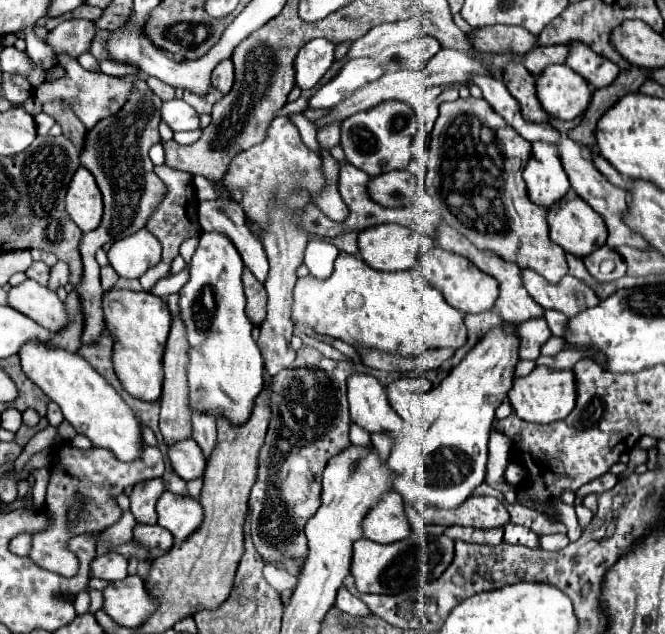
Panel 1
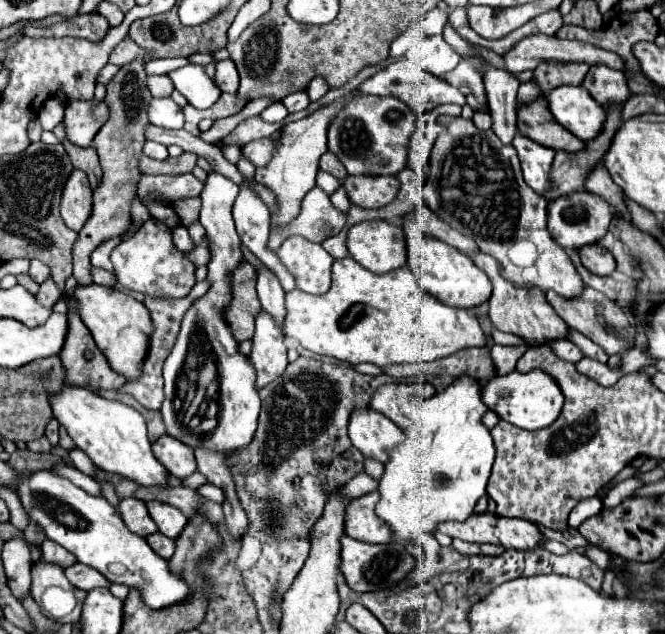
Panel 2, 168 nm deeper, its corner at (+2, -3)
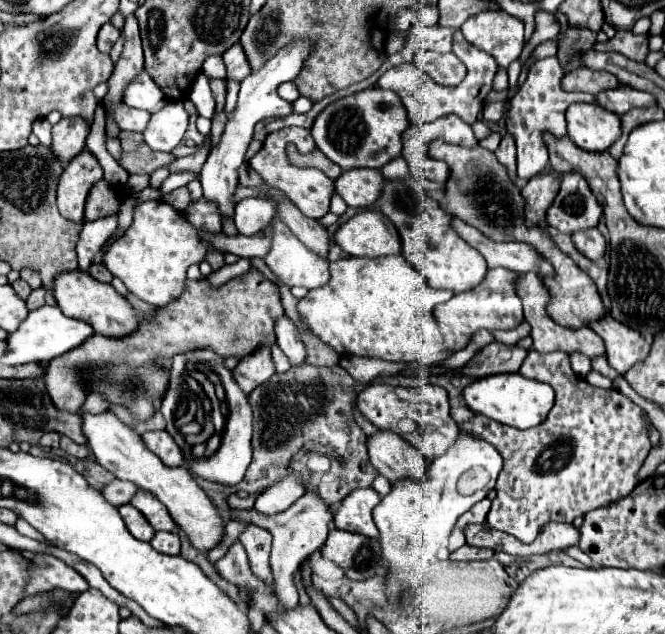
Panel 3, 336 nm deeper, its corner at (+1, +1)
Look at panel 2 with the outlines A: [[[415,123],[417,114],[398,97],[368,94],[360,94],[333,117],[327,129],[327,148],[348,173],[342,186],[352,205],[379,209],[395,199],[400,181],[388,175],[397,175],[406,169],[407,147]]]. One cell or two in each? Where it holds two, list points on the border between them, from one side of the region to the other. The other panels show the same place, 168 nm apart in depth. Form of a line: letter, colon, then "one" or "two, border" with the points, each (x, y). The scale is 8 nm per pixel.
A: two, border (348, 175), (372, 174), (387, 176)

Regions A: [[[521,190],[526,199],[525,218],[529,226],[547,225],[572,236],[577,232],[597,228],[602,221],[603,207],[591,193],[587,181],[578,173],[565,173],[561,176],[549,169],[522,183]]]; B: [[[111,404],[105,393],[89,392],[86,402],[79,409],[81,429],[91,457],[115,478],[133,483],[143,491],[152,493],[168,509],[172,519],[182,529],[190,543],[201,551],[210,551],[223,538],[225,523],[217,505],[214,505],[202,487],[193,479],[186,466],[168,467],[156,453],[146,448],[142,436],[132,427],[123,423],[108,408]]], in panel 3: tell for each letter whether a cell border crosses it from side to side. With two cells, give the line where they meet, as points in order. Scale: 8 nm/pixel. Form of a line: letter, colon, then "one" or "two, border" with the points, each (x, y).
A: two, border (561, 176), (557, 194), (547, 208), (544, 217), (546, 224)
B: two, border (108, 410), (105, 409), (96, 413), (83, 410), (79, 413)

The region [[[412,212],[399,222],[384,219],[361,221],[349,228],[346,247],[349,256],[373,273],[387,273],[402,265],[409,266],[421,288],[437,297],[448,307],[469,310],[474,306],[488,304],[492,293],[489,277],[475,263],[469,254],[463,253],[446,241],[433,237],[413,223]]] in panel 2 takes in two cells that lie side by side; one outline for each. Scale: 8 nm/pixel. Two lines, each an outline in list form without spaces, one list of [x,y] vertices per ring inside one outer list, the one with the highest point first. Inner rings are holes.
[[[412,212],[406,214],[399,224],[405,233],[407,245],[407,266],[411,268],[418,284],[433,297],[437,297],[448,307],[469,310],[474,306],[482,307],[488,304],[492,293],[489,277],[475,263],[469,254],[463,253],[446,241],[433,237],[413,223]]]
[[[384,219],[361,221],[349,228],[346,237],[349,256],[373,273],[387,273],[407,263],[407,245],[399,222]]]

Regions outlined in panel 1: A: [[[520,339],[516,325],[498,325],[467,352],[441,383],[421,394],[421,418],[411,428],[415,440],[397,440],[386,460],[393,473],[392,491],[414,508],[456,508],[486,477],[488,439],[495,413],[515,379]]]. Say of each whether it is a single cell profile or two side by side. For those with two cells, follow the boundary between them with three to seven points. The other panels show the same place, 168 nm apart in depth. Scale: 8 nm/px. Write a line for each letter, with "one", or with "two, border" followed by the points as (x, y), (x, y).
A: one

